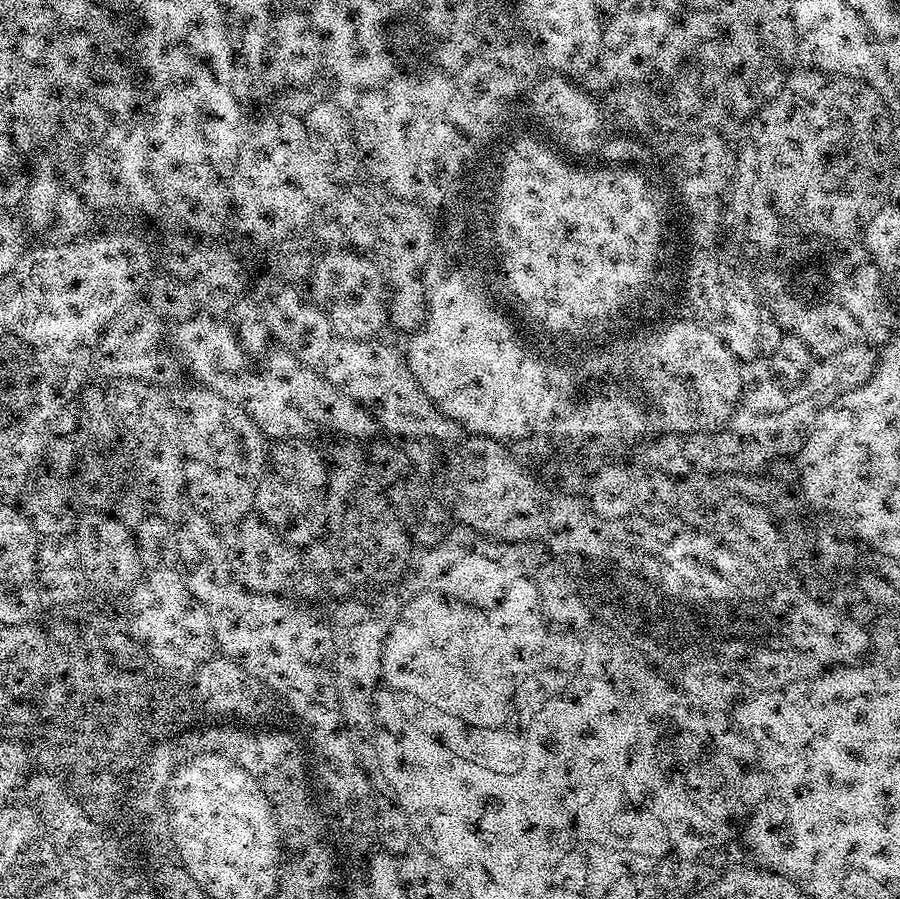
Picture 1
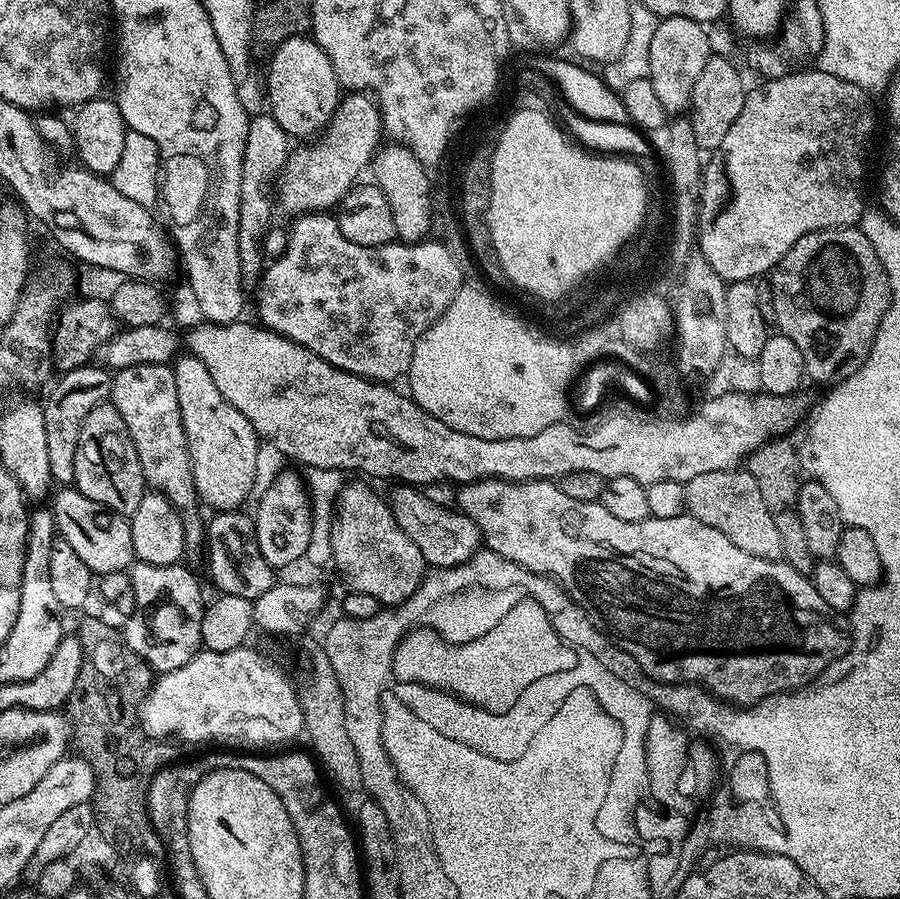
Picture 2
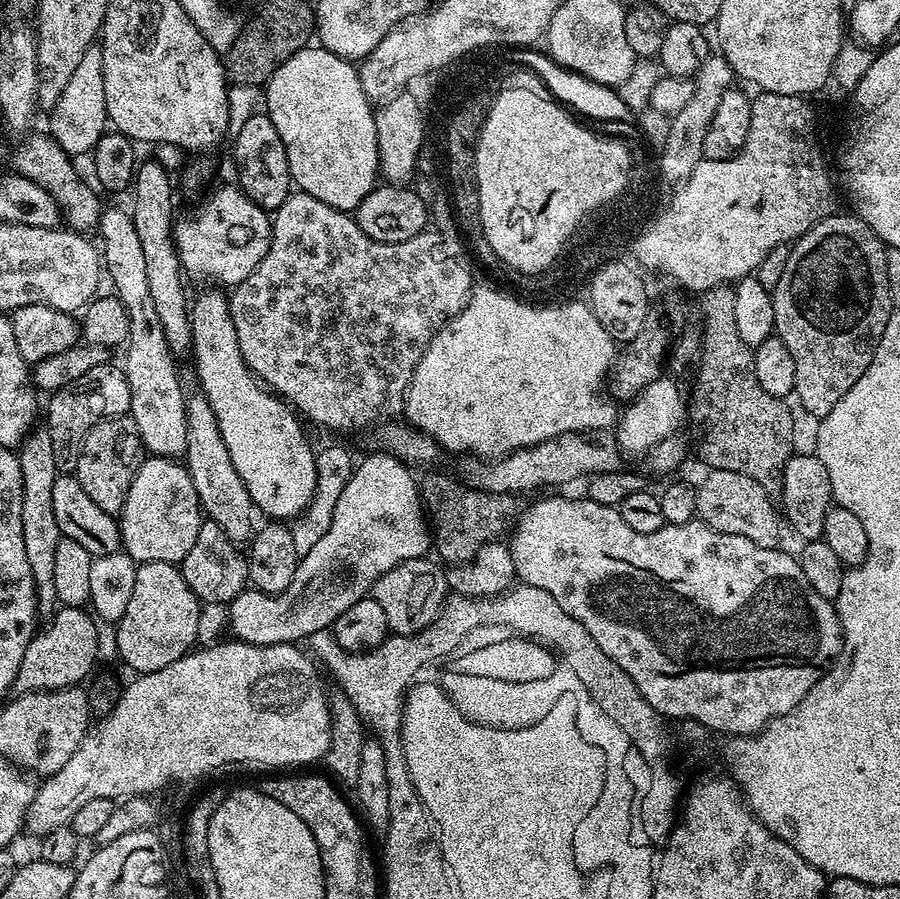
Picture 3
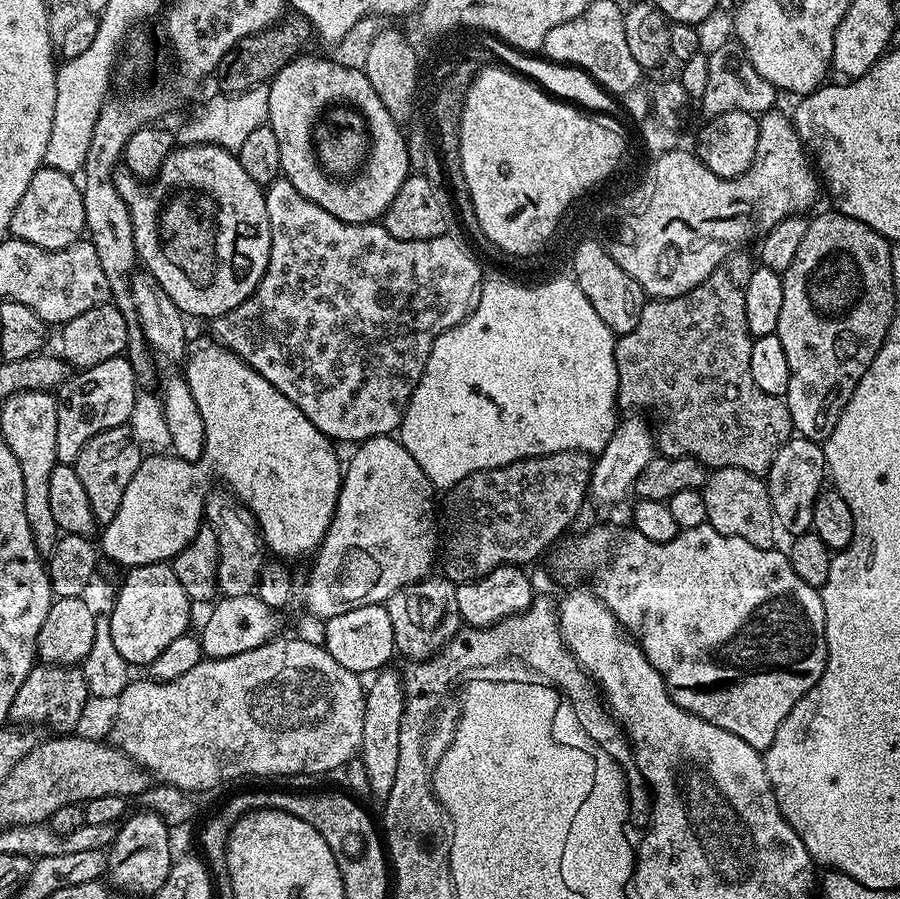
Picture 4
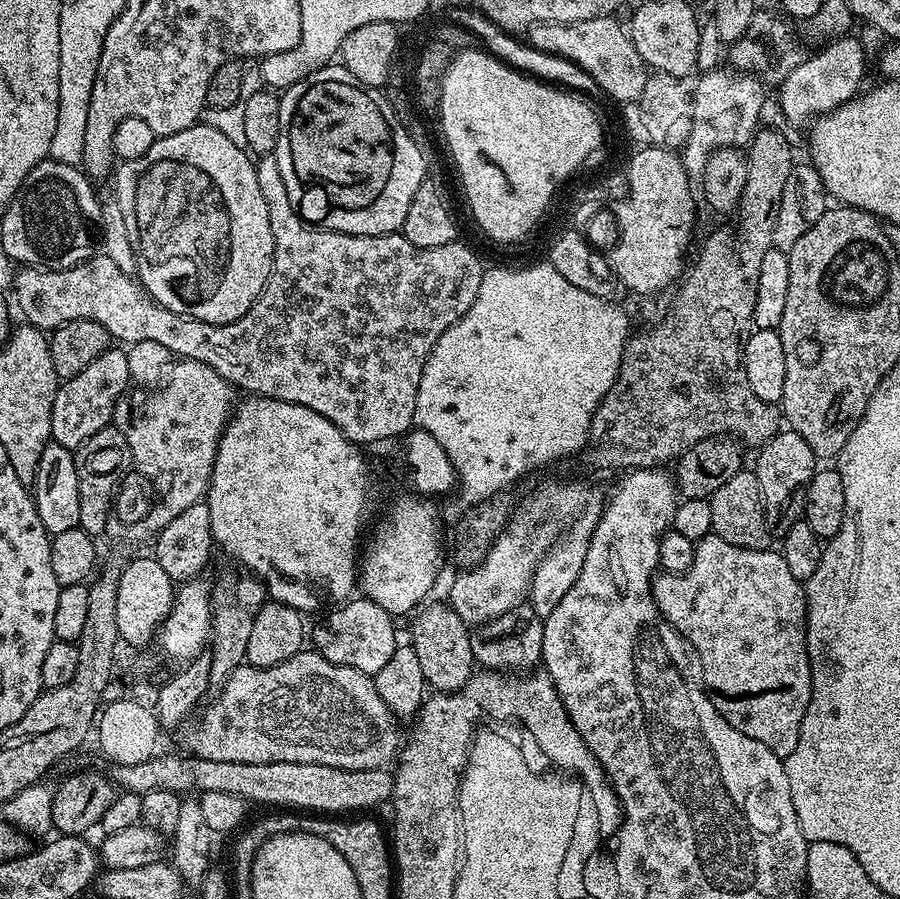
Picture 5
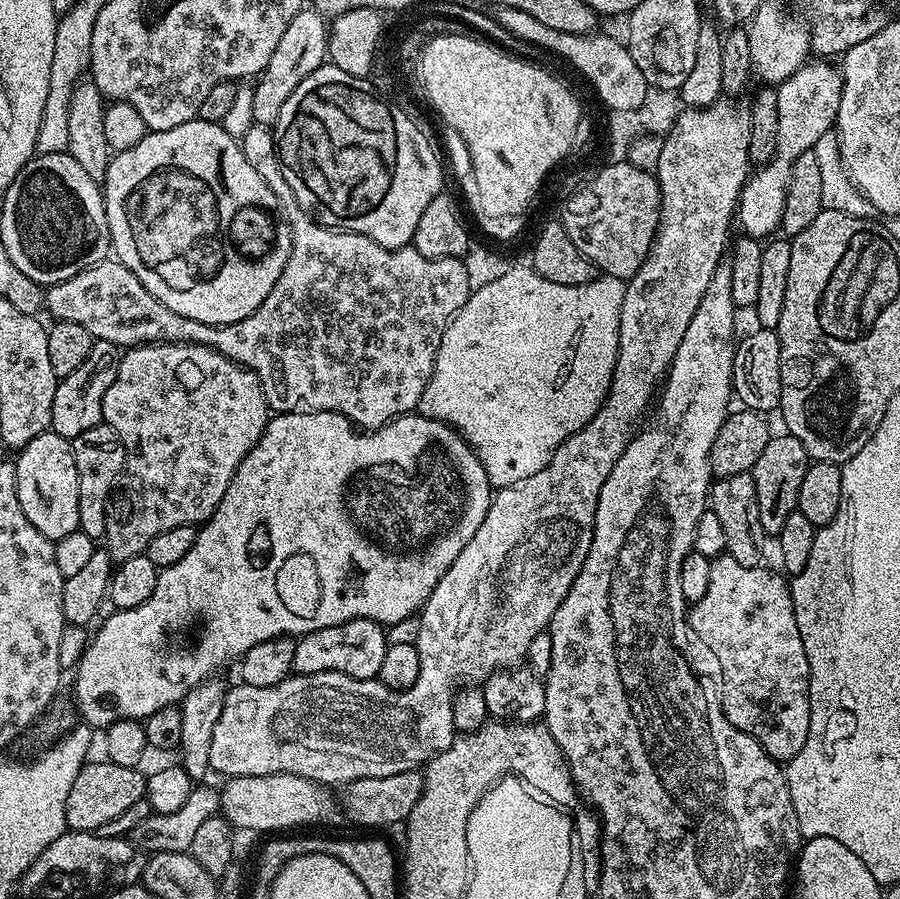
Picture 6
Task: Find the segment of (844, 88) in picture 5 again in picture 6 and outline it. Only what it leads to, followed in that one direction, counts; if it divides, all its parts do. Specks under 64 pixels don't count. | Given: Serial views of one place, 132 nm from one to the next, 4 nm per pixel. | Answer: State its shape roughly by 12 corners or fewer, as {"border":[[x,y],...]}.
{"border":[[806,62],[776,88],[771,160],[740,187],[734,213],[753,239],[773,235],[794,158],[833,131],[839,67]]}

